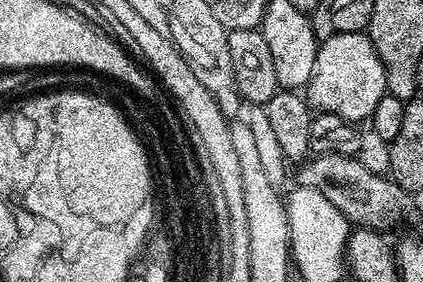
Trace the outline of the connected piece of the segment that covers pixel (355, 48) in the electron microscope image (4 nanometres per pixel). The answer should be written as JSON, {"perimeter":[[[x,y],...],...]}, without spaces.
{"perimeter":[[[358,31],[338,33],[320,43],[314,74],[306,88],[306,98],[317,112],[337,115],[349,121],[368,121],[387,90],[384,66],[367,34]]]}

